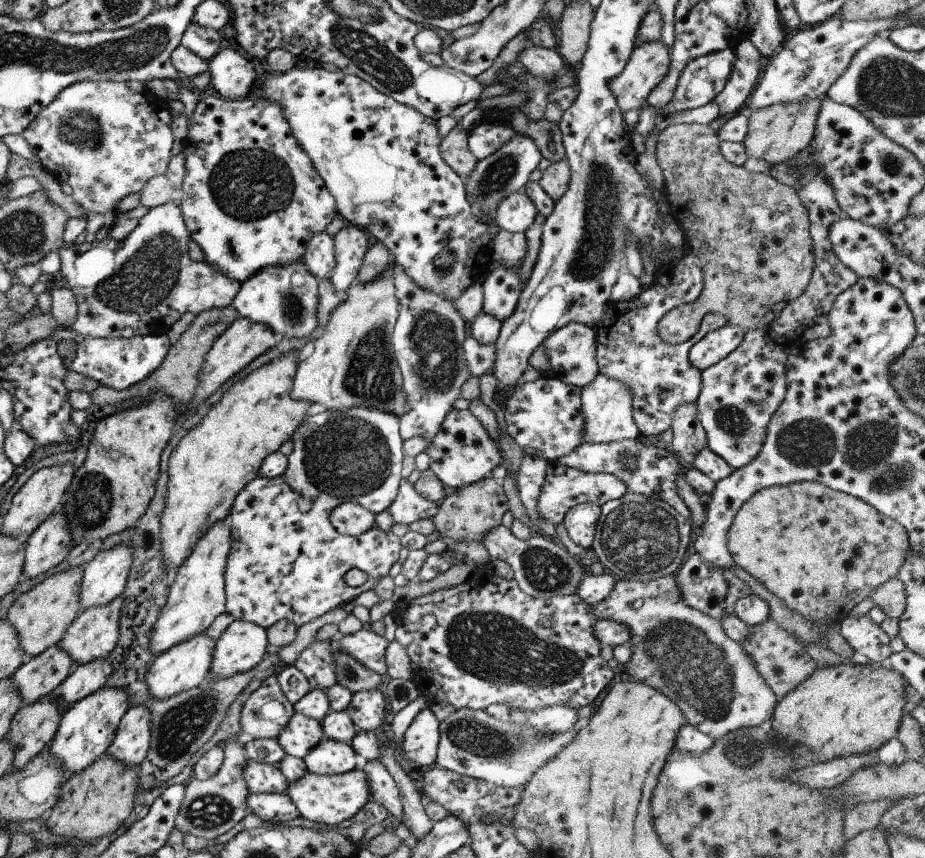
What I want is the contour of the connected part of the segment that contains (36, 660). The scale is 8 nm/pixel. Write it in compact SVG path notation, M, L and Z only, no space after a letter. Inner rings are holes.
M59 644L49 646L26 658L11 675L13 688L17 688L22 703L33 704L67 678L73 669L73 660Z

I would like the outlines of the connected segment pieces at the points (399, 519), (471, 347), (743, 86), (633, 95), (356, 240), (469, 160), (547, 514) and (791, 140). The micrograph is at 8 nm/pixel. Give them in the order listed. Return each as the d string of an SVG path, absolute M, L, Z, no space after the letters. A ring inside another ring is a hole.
M402 478L395 500L386 508L385 512L391 516L395 524L411 524L415 520L433 518L437 512L438 503L423 500L407 478Z
M467 336L461 343L461 351L465 358L465 368L469 370L470 376L481 376L481 374L490 373L493 370L495 362L494 344L481 344L475 342L475 338Z
M741 41L734 49L735 60L723 90L713 98L718 116L744 111L748 96L761 75L763 57L751 41Z
M661 40L638 41L637 45L633 47L621 74L609 82L609 90L611 90L611 94L613 94L617 106L623 114L629 110L638 111L640 109L641 104L649 96L649 92L663 80L669 61L670 49L663 46Z
M346 223L332 238L335 266L328 279L333 290L342 295L349 285L356 282L371 238L361 228Z
M457 123L439 143L439 156L457 176L469 176L478 161L467 148L467 135Z
M547 461L547 474L537 497L537 516L557 525L562 522L565 513L572 506L581 503L601 506L608 500L621 498L625 493L625 484L611 474L581 472L577 468L567 468L556 461Z
M813 98L807 102L771 104L767 108L746 112L748 117L747 134L742 144L747 156L761 158L771 167L776 167L801 152L811 142L821 101L822 99Z

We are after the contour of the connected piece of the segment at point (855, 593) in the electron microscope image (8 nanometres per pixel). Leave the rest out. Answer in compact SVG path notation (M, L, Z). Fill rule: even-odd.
M807 481L786 484L785 486L770 486L752 494L751 498L748 498L738 508L735 516L733 516L731 526L727 528L727 534L725 534L725 536L727 536L727 550L729 554L731 554L731 558L737 567L745 570L745 572L753 576L755 580L761 582L763 587L775 597L779 598L779 600L782 600L791 612L795 612L795 614L799 614L799 616L803 616L803 618L813 622L825 620L825 622L829 624L825 635L831 635L832 638L821 643L821 645L823 648L827 648L827 650L830 650L833 654L837 654L837 656L840 657L850 656L851 648L847 642L844 641L843 636L839 634L839 629L832 629L832 627L837 627L837 623L849 615L851 608L866 598L872 590L875 590L875 588L896 576L899 567L905 560L905 553L909 547L907 532L905 532L903 526L899 526L899 524L891 520L891 518L887 518L885 515L877 512L872 506L863 502L863 500L859 500L859 498L855 498L850 494L831 490L821 483Z

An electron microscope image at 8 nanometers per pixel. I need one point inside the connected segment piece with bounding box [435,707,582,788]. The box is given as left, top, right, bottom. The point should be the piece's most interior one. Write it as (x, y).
(471, 743)

